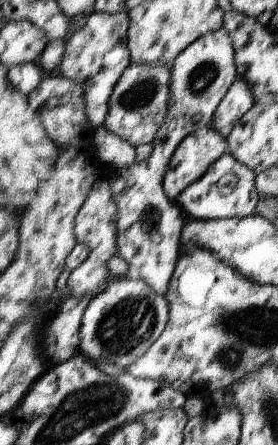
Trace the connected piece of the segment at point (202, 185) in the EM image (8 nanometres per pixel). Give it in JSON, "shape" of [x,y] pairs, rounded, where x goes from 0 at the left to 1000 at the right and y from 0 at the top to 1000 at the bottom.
{"shape":[[[813,342],[719,404],[694,407],[658,425],[633,456],[665,483],[687,483],[701,494],[881,490],[910,479],[924,452],[935,452],[924,429],[910,382]]]}

